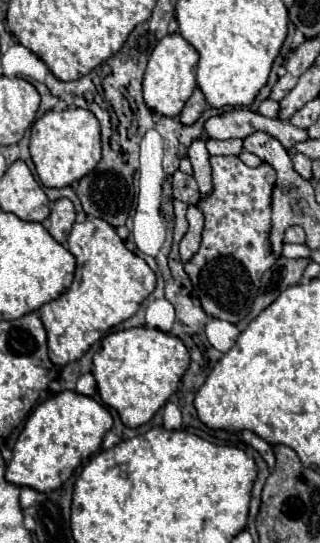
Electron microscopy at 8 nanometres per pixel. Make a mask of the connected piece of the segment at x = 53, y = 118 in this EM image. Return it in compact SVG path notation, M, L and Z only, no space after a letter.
M69 108L61 112L49 110L43 118L39 118L31 128L29 150L41 184L45 188L65 188L89 174L101 160L99 136L99 122L95 114L83 108Z

